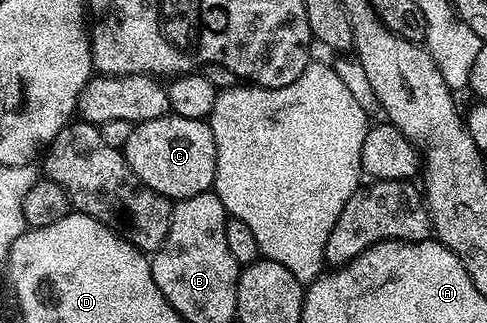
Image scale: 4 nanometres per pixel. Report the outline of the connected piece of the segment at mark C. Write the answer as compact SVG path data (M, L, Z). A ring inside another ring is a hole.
M175 115L150 119L133 124L130 139L123 147L124 158L128 166L138 175L140 182L173 202L186 199L190 195L209 192L216 184L216 144L212 129L207 120L182 119Z

